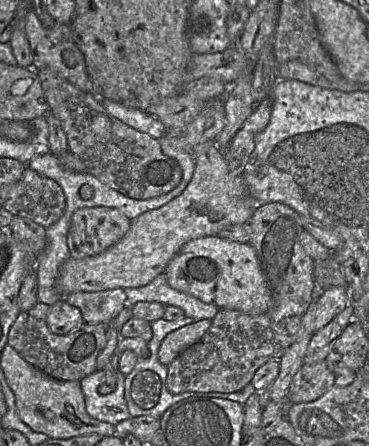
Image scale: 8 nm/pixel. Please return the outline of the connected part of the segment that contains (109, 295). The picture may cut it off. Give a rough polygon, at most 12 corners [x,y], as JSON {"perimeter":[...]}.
{"perimeter":[[116,288],[61,298],[85,323],[107,324],[126,306]]}

